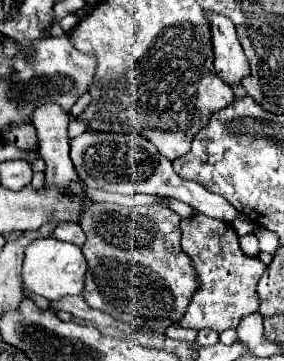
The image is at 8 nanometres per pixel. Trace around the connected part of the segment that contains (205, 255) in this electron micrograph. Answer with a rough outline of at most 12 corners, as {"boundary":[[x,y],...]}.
{"boundary":[[196,212],[182,248],[202,286],[178,326],[236,328],[258,310],[262,260]]}

